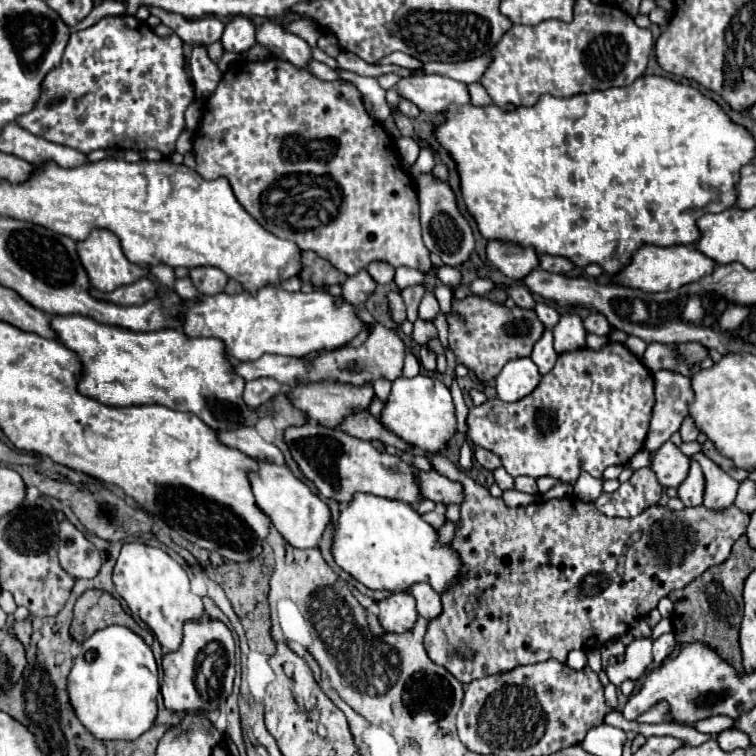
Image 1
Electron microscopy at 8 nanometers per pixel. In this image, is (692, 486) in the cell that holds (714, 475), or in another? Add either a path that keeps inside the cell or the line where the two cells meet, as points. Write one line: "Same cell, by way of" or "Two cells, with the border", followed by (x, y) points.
Two cells, with the border (691, 460), (695, 460), (700, 465), (700, 468), (704, 473), (705, 486), (702, 505)

